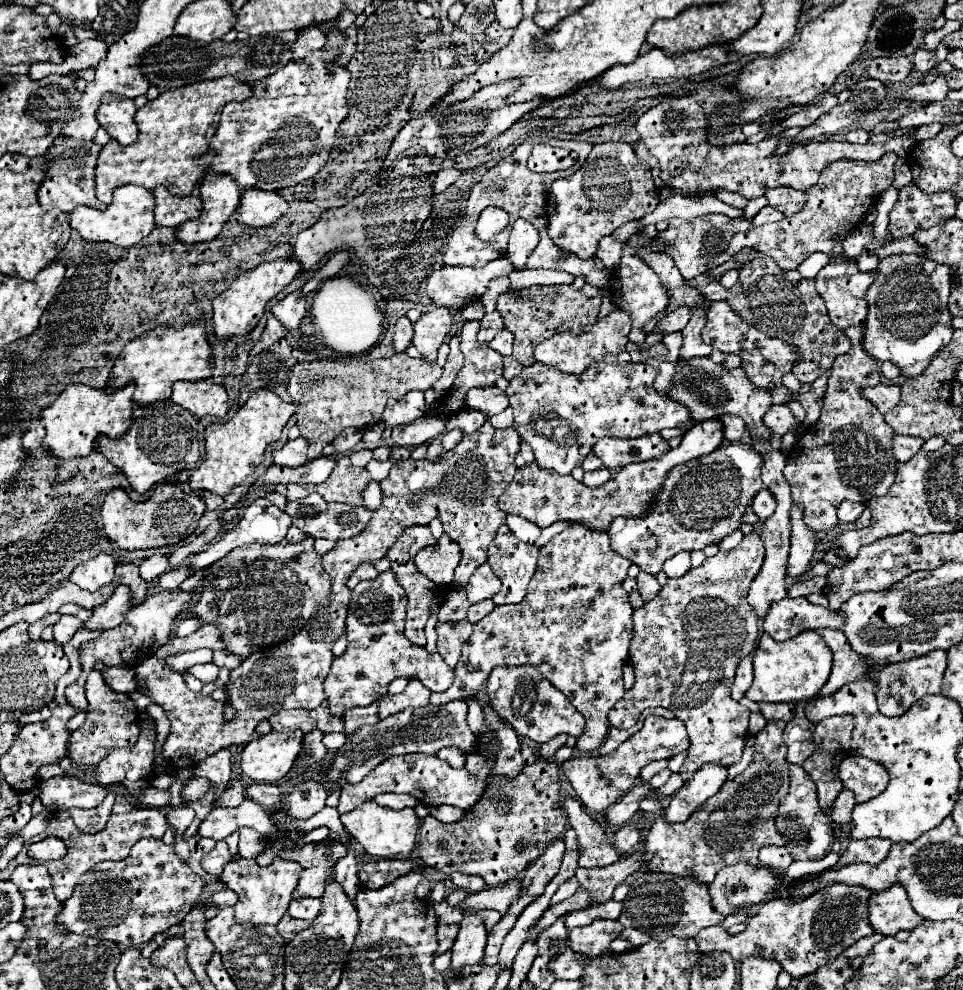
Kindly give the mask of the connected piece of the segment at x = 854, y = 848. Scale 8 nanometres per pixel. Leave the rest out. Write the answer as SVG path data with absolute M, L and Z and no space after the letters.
M851 840L845 854L839 858L835 866L841 864L855 864L855 862L867 862L867 864L879 864L883 858L887 858L887 852L891 848L889 840Z

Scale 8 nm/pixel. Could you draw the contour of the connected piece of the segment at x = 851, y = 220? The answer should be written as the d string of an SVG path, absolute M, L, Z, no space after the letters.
M887 152L883 158L875 162L859 162L859 160L835 160L827 164L821 174L819 182L805 190L807 204L803 212L783 218L781 222L763 224L759 228L751 228L747 232L739 232L731 238L729 248L716 256L707 264L707 272L711 274L714 267L729 261L734 254L741 252L743 248L751 248L763 254L773 256L773 260L783 268L791 270L797 268L805 258L809 258L813 252L825 252L831 256L833 246L839 244L855 224L859 224L859 218L867 208L871 208L877 202L877 196L891 186L893 182L893 166L895 166L895 152Z

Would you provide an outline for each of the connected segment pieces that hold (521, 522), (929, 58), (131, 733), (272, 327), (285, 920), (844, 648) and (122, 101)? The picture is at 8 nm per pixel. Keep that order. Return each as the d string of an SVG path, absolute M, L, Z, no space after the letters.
M507 516L507 526L509 530L523 542L535 542L537 536L541 534L541 530L537 528L537 524L525 520L525 518L519 518L519 516Z
M919 48L915 50L913 54L913 66L923 72L923 74L929 74L935 66L937 66L937 60L935 60L935 52L931 50L925 50L925 48Z
M88 681L85 688L88 701L87 720L83 722L81 728L71 732L69 758L75 762L75 766L91 770L107 756L109 750L131 748L137 742L141 730L139 730L139 710L135 708L129 694L107 690L107 686L99 681Z
M267 314L267 326L265 326L265 330L263 330L261 340L253 346L251 356L257 356L259 352L267 350L271 344L275 344L275 342L277 342L279 338L283 338L285 334L287 334L287 330L285 330L279 322L275 322L275 316L273 316L273 314Z
M285 914L285 916L281 918L281 922L277 924L277 930L279 930L279 934L281 934L285 940L289 940L291 936L295 936L295 934L303 932L303 928L309 928L309 926L311 926L309 922L295 920L295 918L291 918L289 914Z
M825 628L825 630L821 630L821 636L823 636L825 644L833 652L833 668L831 668L831 676L829 676L827 684L817 694L819 698L831 696L841 686L851 684L851 682L861 680L861 678L865 678L865 676L871 674L871 668L869 668L867 660L861 658L861 656L857 656L851 650L851 646L849 646L849 642L847 642L847 638L845 638L843 632Z
M105 94L97 108L97 122L119 144L127 146L137 140L137 124L133 120L137 108L133 100L115 94Z

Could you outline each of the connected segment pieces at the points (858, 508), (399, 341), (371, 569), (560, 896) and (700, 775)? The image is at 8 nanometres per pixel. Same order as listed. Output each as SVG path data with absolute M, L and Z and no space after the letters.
M843 502L843 504L837 508L839 522L845 522L845 524L855 522L855 520L861 516L863 510L865 510L865 506L859 504L859 502Z
M401 316L395 324L395 334L393 334L395 352L405 352L411 340L413 340L413 324L409 322L407 316Z
M361 564L357 566L357 570L347 578L347 588L353 590L361 580L373 580L377 576L377 570L373 564Z
M571 878L571 880L567 880L567 884L563 884L559 890L557 890L557 894L553 896L553 900L551 900L551 904L557 904L557 902L561 902L561 900L565 900L565 898L569 898L569 896L573 896L575 892L577 892L577 888L579 888L579 882L575 880L575 878Z
M703 764L691 780L687 780L679 792L671 798L669 808L665 810L667 820L683 822L699 808L705 800L715 796L721 784L727 780L727 766L723 764Z

